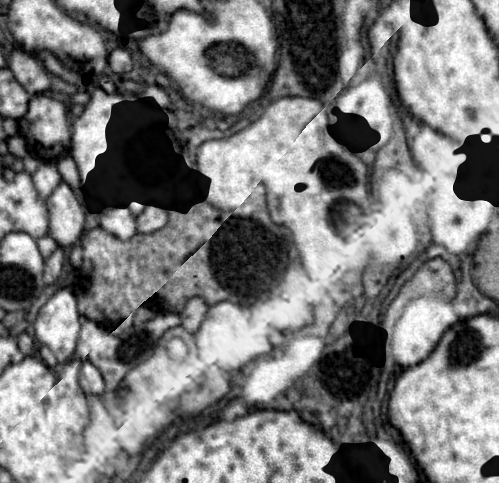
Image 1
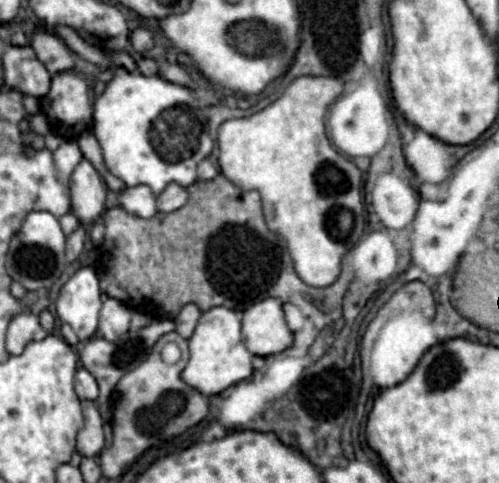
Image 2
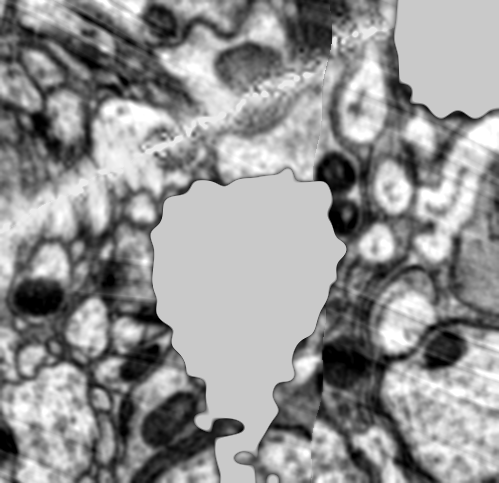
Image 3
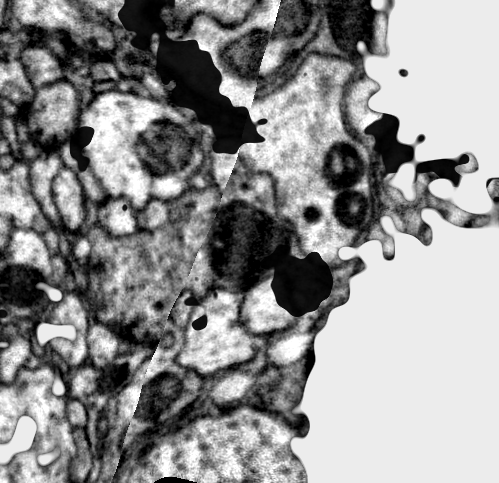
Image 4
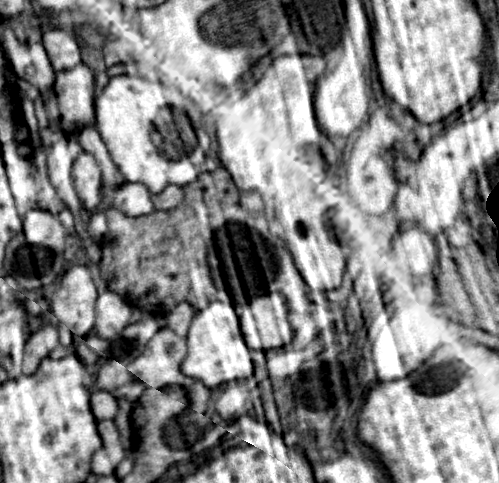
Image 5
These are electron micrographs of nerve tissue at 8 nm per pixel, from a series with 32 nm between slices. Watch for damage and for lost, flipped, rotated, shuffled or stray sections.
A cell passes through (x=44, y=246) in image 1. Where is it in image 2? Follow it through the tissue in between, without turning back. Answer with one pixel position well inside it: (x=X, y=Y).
(x=69, y=223)

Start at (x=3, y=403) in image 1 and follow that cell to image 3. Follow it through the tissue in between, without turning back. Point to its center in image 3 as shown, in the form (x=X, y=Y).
(x=55, y=427)

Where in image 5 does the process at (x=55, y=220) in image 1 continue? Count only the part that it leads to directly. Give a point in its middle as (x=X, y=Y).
(x=86, y=175)

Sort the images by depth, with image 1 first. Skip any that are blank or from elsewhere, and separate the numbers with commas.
1, 2, 3, 4, 5

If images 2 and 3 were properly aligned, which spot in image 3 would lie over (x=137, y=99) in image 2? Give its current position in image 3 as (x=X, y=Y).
(x=127, y=120)

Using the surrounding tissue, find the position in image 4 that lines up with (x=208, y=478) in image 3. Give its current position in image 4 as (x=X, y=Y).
(x=193, y=453)

